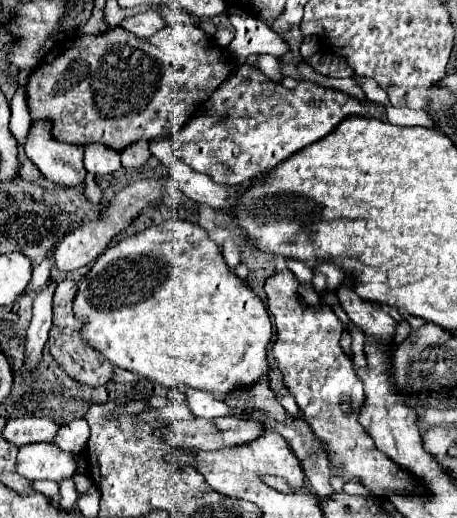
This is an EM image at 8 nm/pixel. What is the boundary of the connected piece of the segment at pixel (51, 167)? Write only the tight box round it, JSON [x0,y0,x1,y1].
[24,121,84,187]

